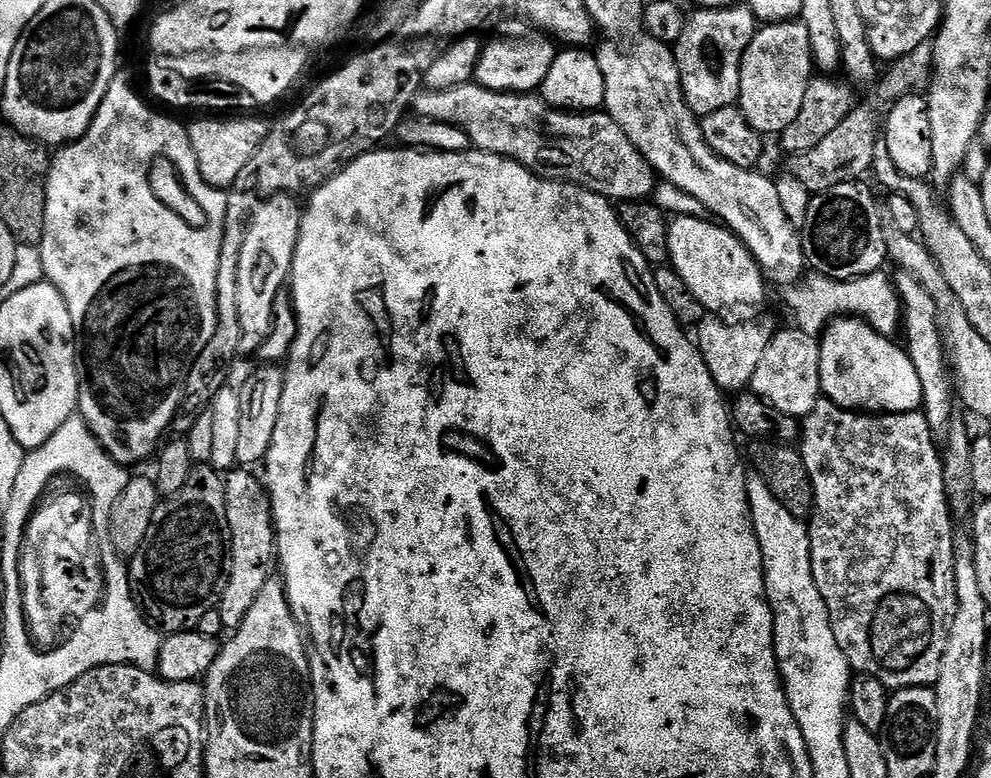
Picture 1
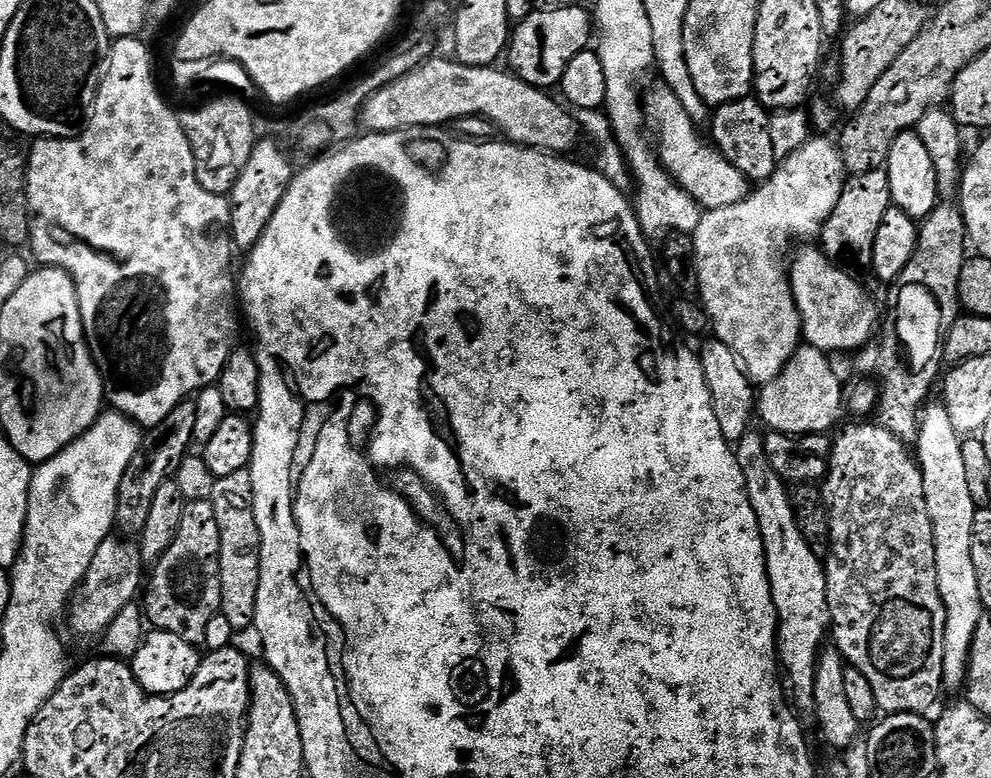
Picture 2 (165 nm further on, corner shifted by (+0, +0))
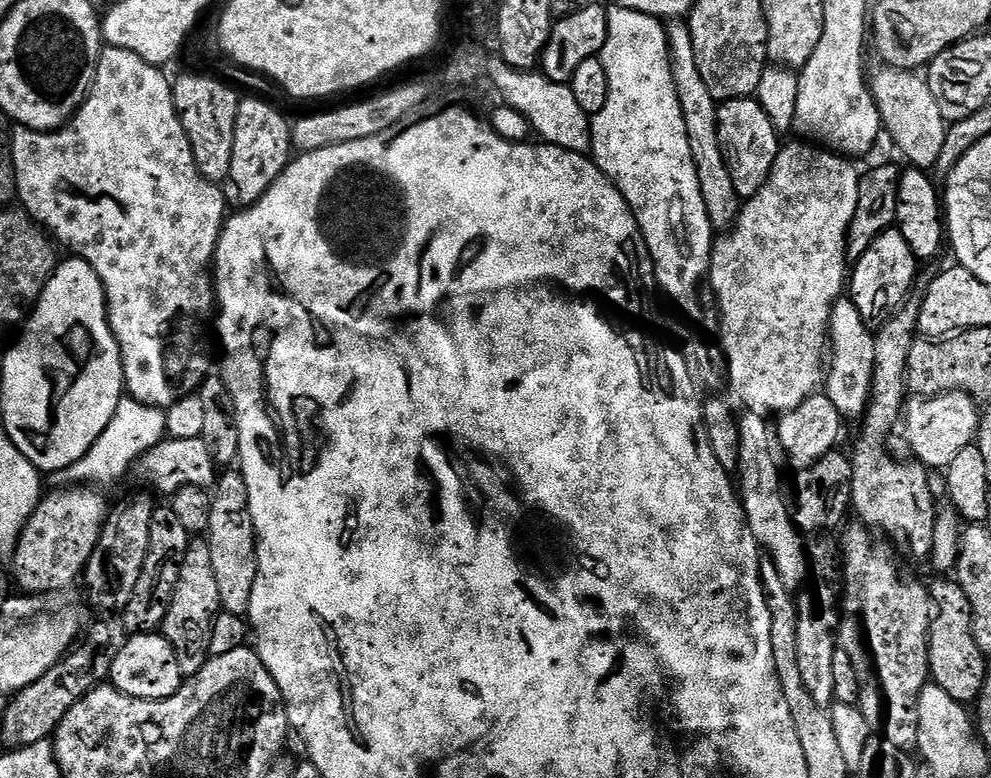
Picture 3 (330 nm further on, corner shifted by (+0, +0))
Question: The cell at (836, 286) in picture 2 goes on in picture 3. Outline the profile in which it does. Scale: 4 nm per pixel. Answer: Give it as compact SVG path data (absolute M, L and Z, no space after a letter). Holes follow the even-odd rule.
M850 298L837 300L832 307L830 329L830 363L826 368L826 394L834 402L841 417L863 417L868 411L868 399L872 396L874 378L874 342L876 337L869 321L862 318L858 306ZM869 328L869 329L868 329Z

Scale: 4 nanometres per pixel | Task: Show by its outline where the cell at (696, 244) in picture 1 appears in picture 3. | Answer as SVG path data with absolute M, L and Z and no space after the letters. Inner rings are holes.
M807 142L808 144L788 144L785 143L780 149L778 158L772 167L772 173L767 182L762 186L762 190L758 190L758 194L747 197L746 203L740 209L740 216L736 219L736 223L731 228L727 229L723 234L715 237L712 246L712 266L710 269L710 287L716 293L716 304L720 308L720 324L724 327L724 336L722 332L722 347L724 349L724 357L728 359L728 374L727 379L732 380L732 388L740 395L741 405L744 408L754 410L754 414L763 416L765 418L775 417L777 414L783 414L794 410L798 406L802 406L804 400L809 400L811 396L817 395L821 391L822 385L826 380L826 349L830 344L830 329L832 326L832 307L836 305L837 300L841 299L846 292L846 281L850 276L850 261L848 259L848 231L854 222L854 214L858 210L858 198L860 197L860 182L862 179L861 173L856 173L856 168L851 159L845 158L823 146L817 146L815 143Z

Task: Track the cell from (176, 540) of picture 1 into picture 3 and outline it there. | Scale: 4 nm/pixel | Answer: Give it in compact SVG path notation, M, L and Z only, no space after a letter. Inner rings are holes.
M193 539L186 550L182 574L178 574L178 586L174 590L174 598L170 602L170 611L166 613L162 629L170 646L174 646L178 666L184 671L185 677L198 674L198 670L202 670L204 663L209 660L210 630L220 611L218 581L214 574L214 561L210 558L210 546L207 539Z

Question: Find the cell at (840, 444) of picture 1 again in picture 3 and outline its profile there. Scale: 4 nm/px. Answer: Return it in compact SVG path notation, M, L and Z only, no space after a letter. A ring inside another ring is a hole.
M849 523L848 533L842 536L844 604L838 644L854 658L860 675L858 707L870 728L899 748L912 750L918 742L920 692L930 680L928 642L932 638L934 615L932 594L927 583L912 580L904 584L896 561L897 549L887 539L875 540L873 529L855 523Z

